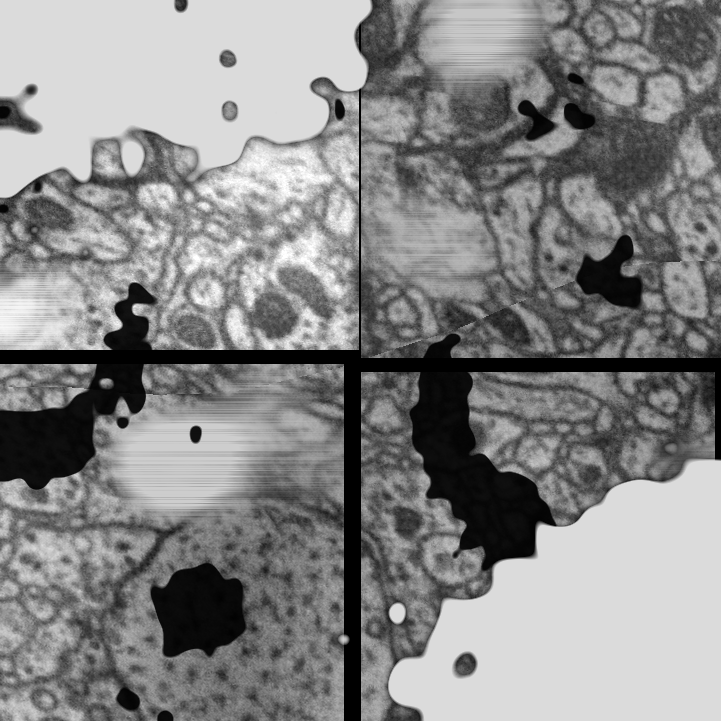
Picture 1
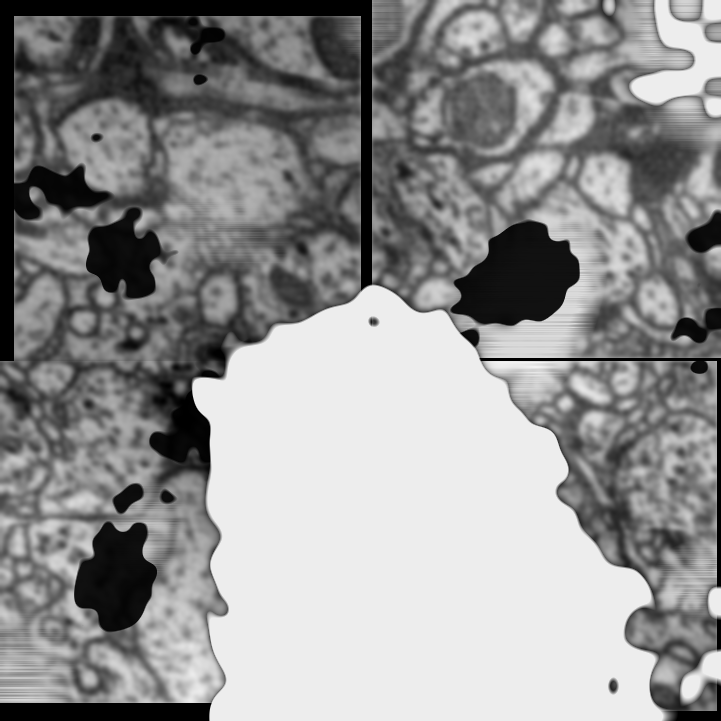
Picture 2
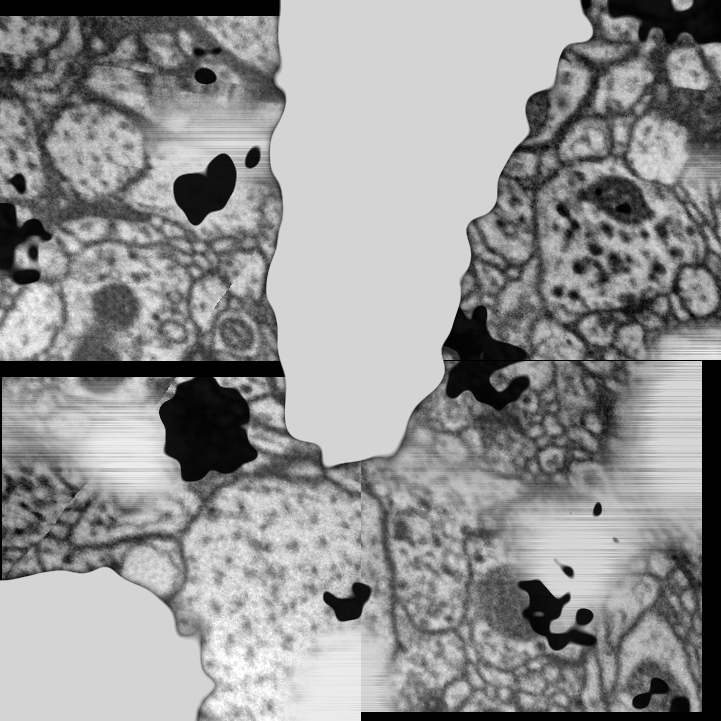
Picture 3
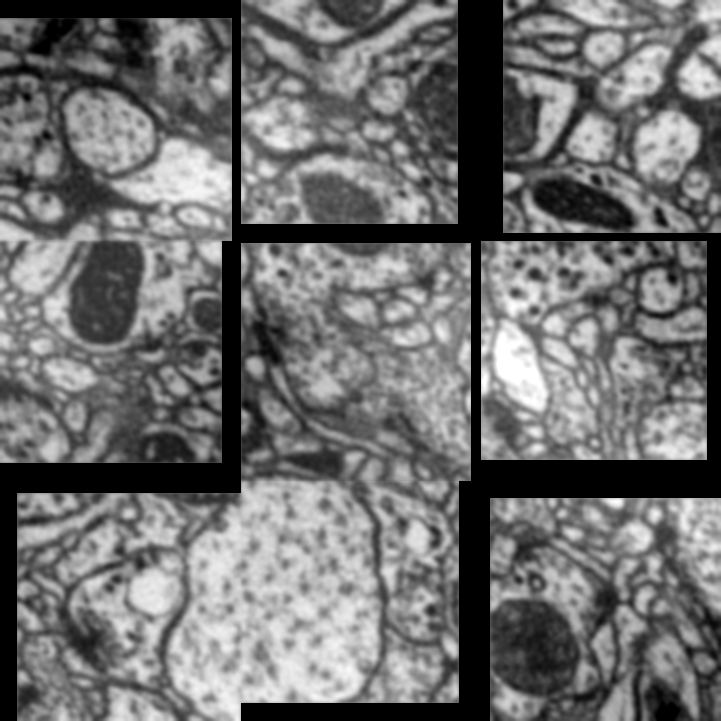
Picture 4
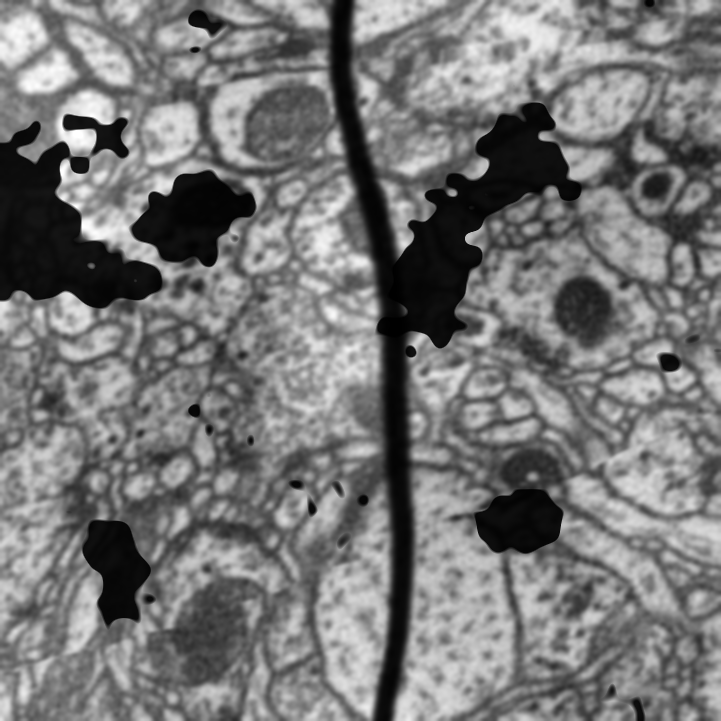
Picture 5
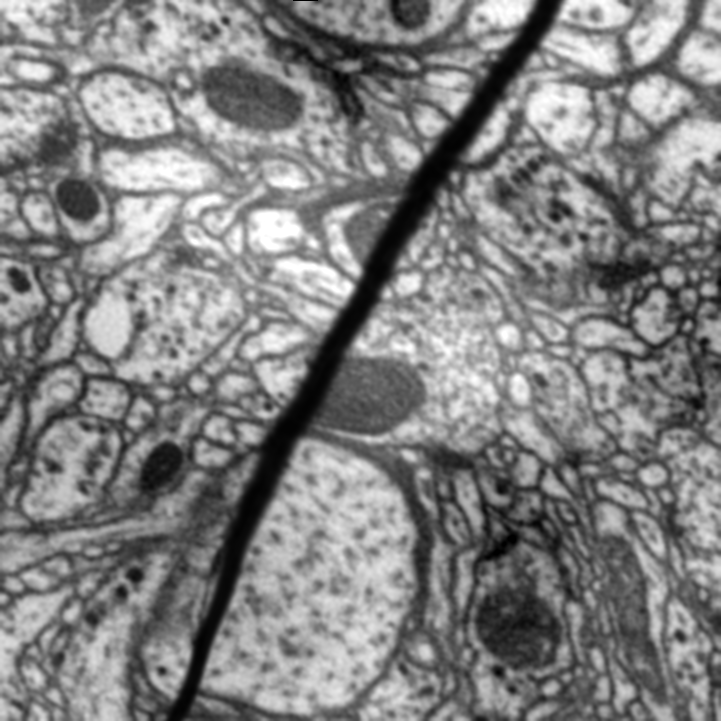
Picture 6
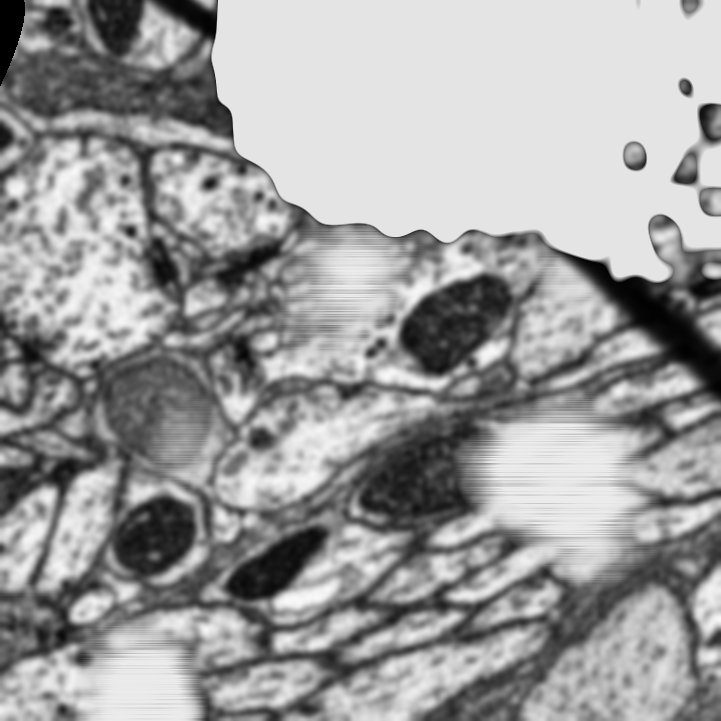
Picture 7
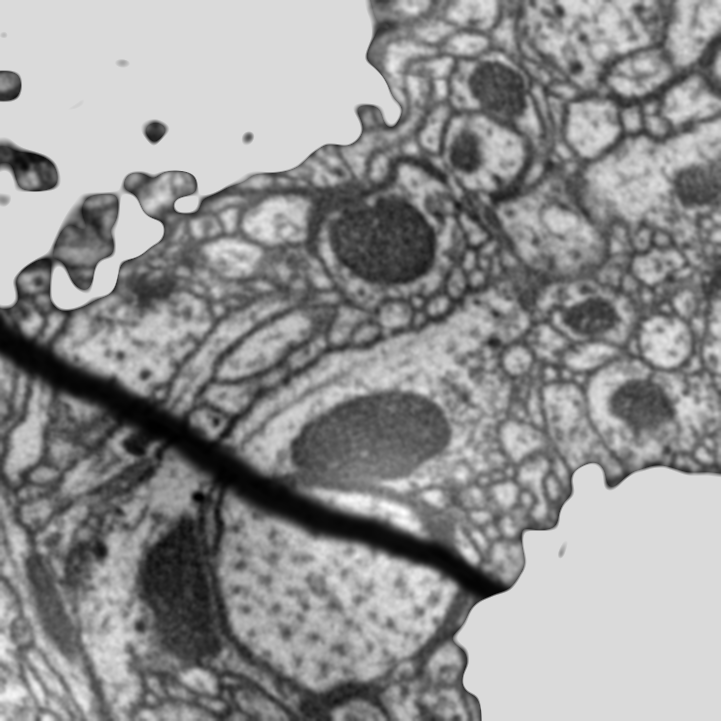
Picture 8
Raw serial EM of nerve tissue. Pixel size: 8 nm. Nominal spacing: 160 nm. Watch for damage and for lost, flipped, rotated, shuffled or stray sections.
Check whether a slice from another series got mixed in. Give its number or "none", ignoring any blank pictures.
7

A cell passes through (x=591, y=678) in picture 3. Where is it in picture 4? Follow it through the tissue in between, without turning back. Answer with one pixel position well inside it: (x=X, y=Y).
(x=603, y=645)

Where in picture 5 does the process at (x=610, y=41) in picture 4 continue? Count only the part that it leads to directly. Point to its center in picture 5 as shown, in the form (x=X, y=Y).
(x=183, y=67)

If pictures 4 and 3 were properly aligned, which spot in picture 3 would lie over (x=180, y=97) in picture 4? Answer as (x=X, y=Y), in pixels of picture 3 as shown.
(x=168, y=113)

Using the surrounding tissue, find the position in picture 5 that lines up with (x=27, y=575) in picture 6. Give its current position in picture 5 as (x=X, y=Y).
(x=683, y=572)

